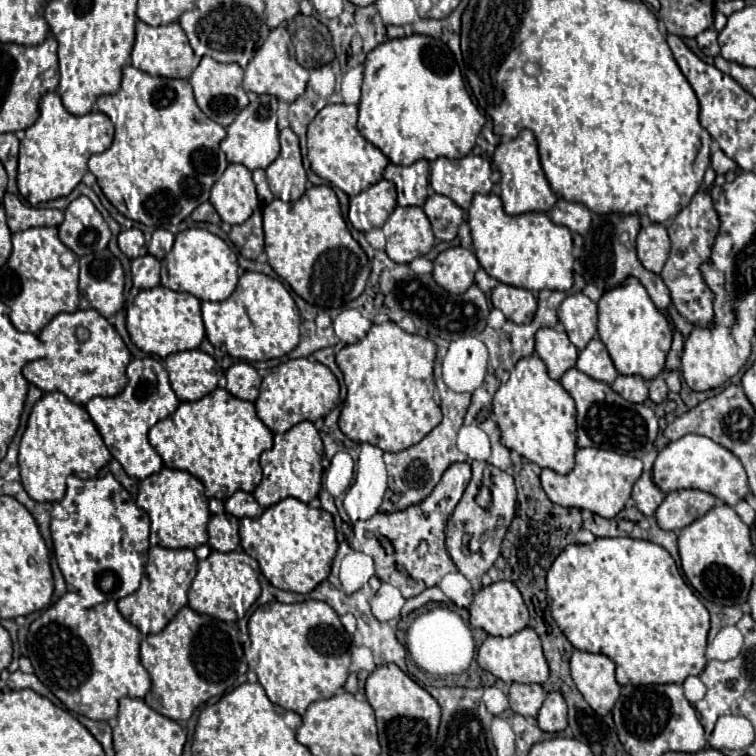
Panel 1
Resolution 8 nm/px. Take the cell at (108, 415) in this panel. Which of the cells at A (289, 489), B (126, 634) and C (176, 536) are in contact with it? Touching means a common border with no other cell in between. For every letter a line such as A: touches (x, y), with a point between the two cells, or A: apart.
A: apart
B: apart
C: touches (151, 474)

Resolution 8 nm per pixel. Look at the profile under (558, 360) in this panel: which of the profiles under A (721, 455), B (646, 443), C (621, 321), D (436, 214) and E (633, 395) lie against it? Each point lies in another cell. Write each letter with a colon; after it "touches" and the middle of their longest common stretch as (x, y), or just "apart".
A: apart
B: touches (565, 371)
C: apart
D: apart
E: apart

